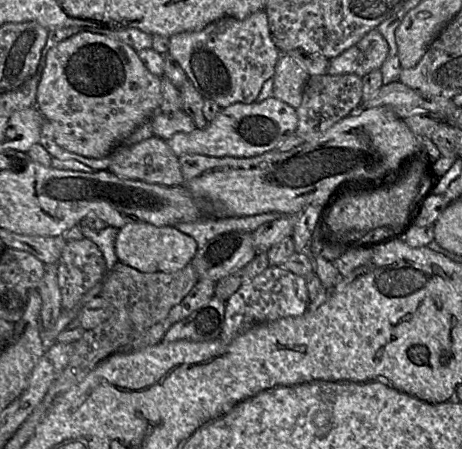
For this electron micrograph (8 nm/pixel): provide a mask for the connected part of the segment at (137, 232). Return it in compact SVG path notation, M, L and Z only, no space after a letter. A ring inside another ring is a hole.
M130 223L118 230L115 252L118 261L143 273L173 273L190 265L198 250L197 242L172 226L156 227Z

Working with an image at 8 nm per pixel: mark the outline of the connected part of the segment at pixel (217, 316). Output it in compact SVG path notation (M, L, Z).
M213 297L188 317L173 324L162 341L209 342L218 339L223 329L224 315L225 301Z

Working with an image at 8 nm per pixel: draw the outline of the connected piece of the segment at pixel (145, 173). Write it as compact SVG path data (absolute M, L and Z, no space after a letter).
M152 136L130 146L117 146L111 154L108 171L118 177L162 186L181 186L183 174L177 156L165 140Z

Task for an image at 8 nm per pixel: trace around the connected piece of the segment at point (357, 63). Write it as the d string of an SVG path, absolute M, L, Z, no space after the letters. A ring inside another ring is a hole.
M374 28L360 41L329 60L327 74L356 74L360 77L379 69L388 57L388 43Z

